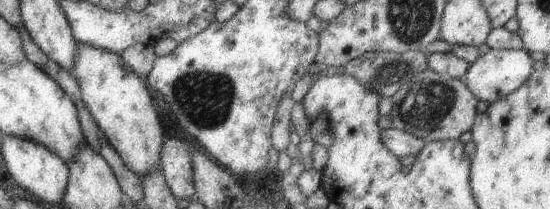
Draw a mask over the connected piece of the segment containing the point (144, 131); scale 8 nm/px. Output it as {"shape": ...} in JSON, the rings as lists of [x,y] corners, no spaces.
{"shape":[[[77,43],[77,55],[71,74],[81,89],[81,99],[95,120],[108,144],[119,154],[125,167],[137,177],[159,171],[159,151],[165,141],[164,129],[153,108],[152,92],[134,71],[131,71],[119,54],[101,51]]]}

